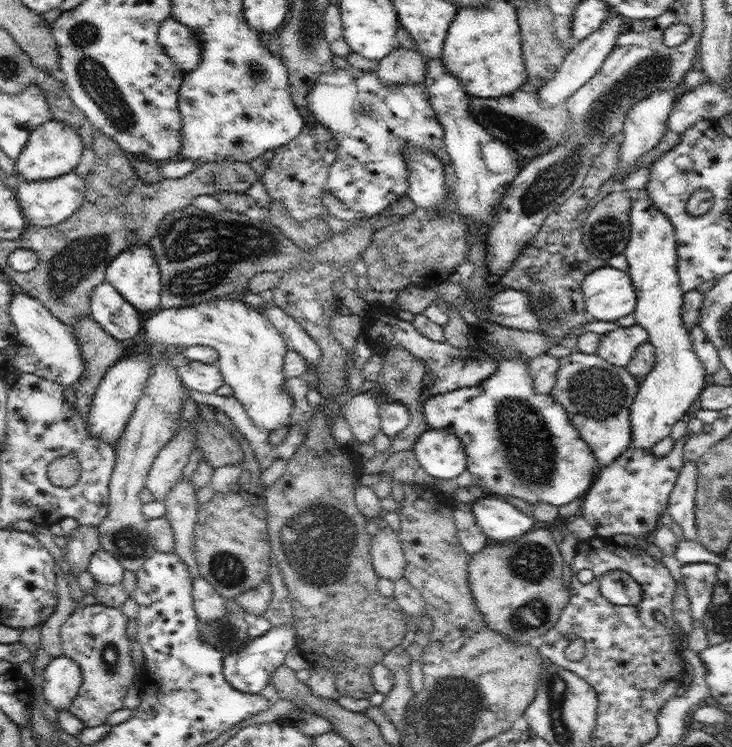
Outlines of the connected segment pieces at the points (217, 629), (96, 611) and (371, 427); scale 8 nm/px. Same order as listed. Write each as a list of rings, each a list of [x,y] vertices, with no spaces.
[[[229,598],[226,601],[228,614],[224,618],[198,625],[202,639],[222,651],[224,657],[228,652],[235,653],[244,649],[244,645],[250,639],[248,629],[251,622],[247,612],[235,598]]]
[[[97,602],[94,605],[84,606],[84,608],[76,607],[60,629],[59,635],[63,654],[76,661],[82,673],[80,690],[74,697],[69,711],[84,723],[85,728],[95,728],[105,724],[110,714],[122,709],[124,707],[124,696],[129,686],[138,681],[134,680],[136,671],[134,671],[134,663],[132,663],[131,641],[127,634],[126,625],[128,625],[128,619],[122,613],[121,608],[112,608]]]
[[[356,392],[345,407],[345,417],[355,439],[362,444],[374,443],[376,432],[382,431],[380,400],[370,392]]]

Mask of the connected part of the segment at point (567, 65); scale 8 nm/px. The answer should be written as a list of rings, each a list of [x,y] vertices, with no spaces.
[[[608,8],[608,17],[604,19],[603,26],[597,32],[588,35],[583,41],[573,40],[572,49],[568,51],[564,62],[562,62],[562,66],[560,66],[560,70],[556,72],[554,78],[550,78],[546,82],[545,86],[537,89],[542,106],[554,107],[554,105],[566,102],[572,94],[581,86],[584,86],[596,74],[596,71],[604,64],[606,56],[612,52],[612,46],[614,46],[614,42],[618,38],[622,24],[623,17],[614,12],[612,8]]]

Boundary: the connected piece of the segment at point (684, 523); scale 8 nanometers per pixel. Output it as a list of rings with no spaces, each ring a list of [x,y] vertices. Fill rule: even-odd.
[[[694,460],[684,461],[666,511],[673,522],[682,527],[684,538],[693,541],[699,540],[695,518],[695,494],[698,488],[696,464]]]

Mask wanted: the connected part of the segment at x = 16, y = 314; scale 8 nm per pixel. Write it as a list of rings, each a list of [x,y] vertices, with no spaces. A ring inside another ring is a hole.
[[[14,288],[8,310],[18,338],[15,350],[15,366],[24,374],[34,374],[50,382],[68,386],[83,377],[84,364],[78,346],[75,328],[66,326],[54,317],[36,298]]]

